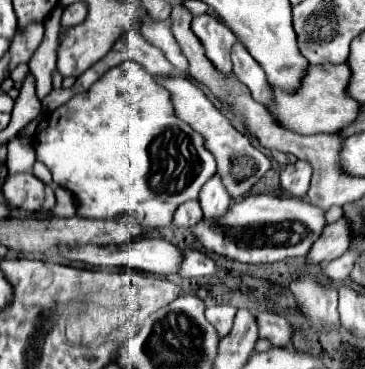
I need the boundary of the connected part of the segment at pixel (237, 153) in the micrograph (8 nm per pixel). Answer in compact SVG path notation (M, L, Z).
M177 74L177 76L171 76L169 80L167 78L157 78L157 82L161 86L165 84L165 88L171 92L175 114L181 120L185 120L187 124L191 124L191 128L197 130L201 136L205 136L205 140L207 140L205 146L207 146L207 150L213 152L213 156L217 160L217 170L219 170L219 174L223 178L223 184L225 184L229 196L231 198L247 196L251 186L271 168L269 158L261 150L257 150L249 142L249 138L243 132L239 132L223 112L217 110L213 106L213 102L191 80Z

